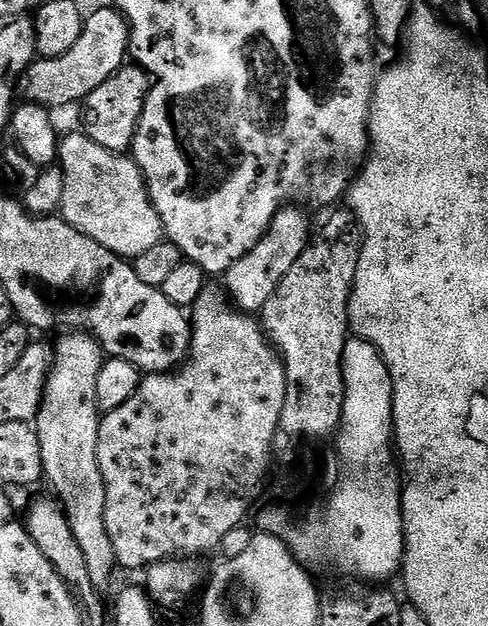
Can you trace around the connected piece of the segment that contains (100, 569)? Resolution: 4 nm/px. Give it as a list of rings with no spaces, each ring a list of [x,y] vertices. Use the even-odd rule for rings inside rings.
[[[68,330],[57,344],[54,344],[54,363],[52,372],[44,387],[44,401],[34,421],[38,442],[42,442],[42,466],[44,480],[52,483],[51,491],[62,501],[64,512],[68,515],[70,530],[74,530],[74,539],[86,558],[86,570],[90,570],[90,580],[96,591],[104,594],[112,584],[112,575],[118,572],[114,542],[106,534],[106,486],[102,482],[102,470],[98,466],[98,426],[101,410],[96,405],[98,374],[106,359],[104,347],[95,336],[79,330]]]

